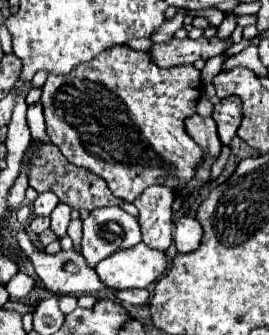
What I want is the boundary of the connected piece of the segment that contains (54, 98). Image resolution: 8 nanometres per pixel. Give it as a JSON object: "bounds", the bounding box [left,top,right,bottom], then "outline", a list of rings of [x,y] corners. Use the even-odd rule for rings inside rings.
{"bounds":[40,45,206,203],"outline":[[[114,45],[92,61],[76,65],[66,75],[48,75],[40,103],[50,143],[60,149],[66,161],[102,177],[114,197],[132,203],[146,187],[166,185],[180,193],[186,183],[194,179],[206,151],[188,137],[184,119],[196,113],[200,89],[200,71],[194,65],[160,69],[150,61],[148,53],[134,51],[126,45]]]}

